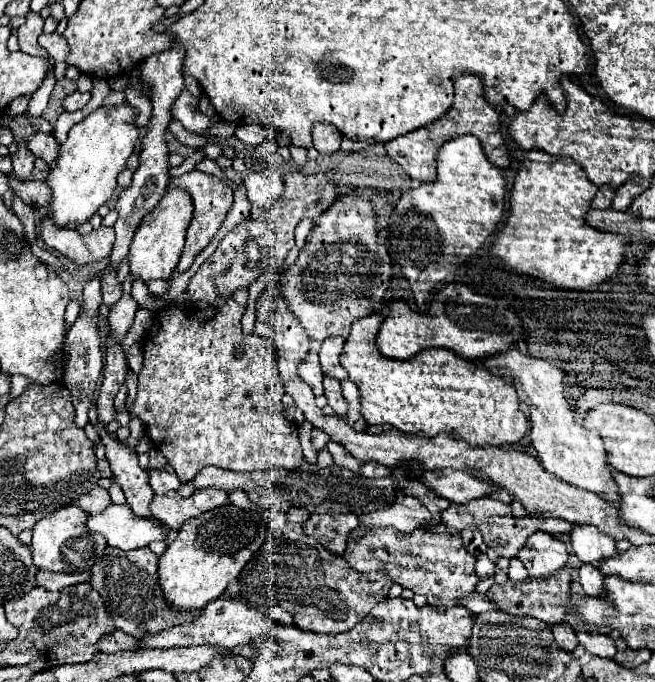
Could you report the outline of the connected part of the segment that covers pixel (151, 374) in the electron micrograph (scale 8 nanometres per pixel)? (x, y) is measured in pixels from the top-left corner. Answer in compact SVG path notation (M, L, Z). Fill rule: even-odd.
M228 298L226 304L222 304L220 308L216 308L216 312L212 314L212 318L208 320L198 320L194 306L184 306L178 308L176 304L168 304L162 310L154 312L154 320L150 330L144 334L142 340L142 348L144 348L144 364L142 370L138 374L138 394L136 400L130 408L132 416L138 416L146 428L146 434L150 436L150 440L154 442L154 446L164 454L164 458L168 460L168 464L174 468L176 476L180 478L182 484L194 480L194 476L204 468L204 466L218 466L218 468L226 468L226 470L238 470L238 472L256 472L256 470L278 470L278 468L286 468L286 470L298 470L304 462L304 454L298 442L298 426L294 426L292 422L288 422L284 418L284 406L282 406L282 396L284 396L284 386L278 374L278 364L270 352L270 342L268 338L262 338L258 334L244 334L242 332L242 316L244 316L244 306L240 306L238 302L234 302L234 298Z

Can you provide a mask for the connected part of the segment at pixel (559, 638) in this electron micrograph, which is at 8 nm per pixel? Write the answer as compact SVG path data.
M556 624L556 626L552 626L552 634L554 634L556 644L560 648L568 650L568 652L578 646L578 640L576 638L570 638L570 636L574 636L574 630L572 630L570 624Z

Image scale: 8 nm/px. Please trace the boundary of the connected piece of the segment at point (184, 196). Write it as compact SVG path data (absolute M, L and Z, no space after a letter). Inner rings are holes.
M170 188L164 192L164 196L156 204L156 208L142 218L142 222L134 234L134 240L130 244L132 276L140 276L148 284L150 280L156 280L156 278L166 280L174 272L174 268L180 260L182 248L184 248L184 236L186 236L186 228L192 220L192 212L194 212L194 204L192 204L190 194L184 188Z

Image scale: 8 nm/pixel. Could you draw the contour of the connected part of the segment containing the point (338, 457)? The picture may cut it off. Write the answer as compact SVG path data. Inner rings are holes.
M328 442L326 450L332 454L336 466L348 468L348 470L352 470L352 472L358 474L358 470L360 470L362 464L360 464L360 462L358 462L358 460L356 460L348 450L346 450L346 448L342 448L342 444L338 444L338 442Z

